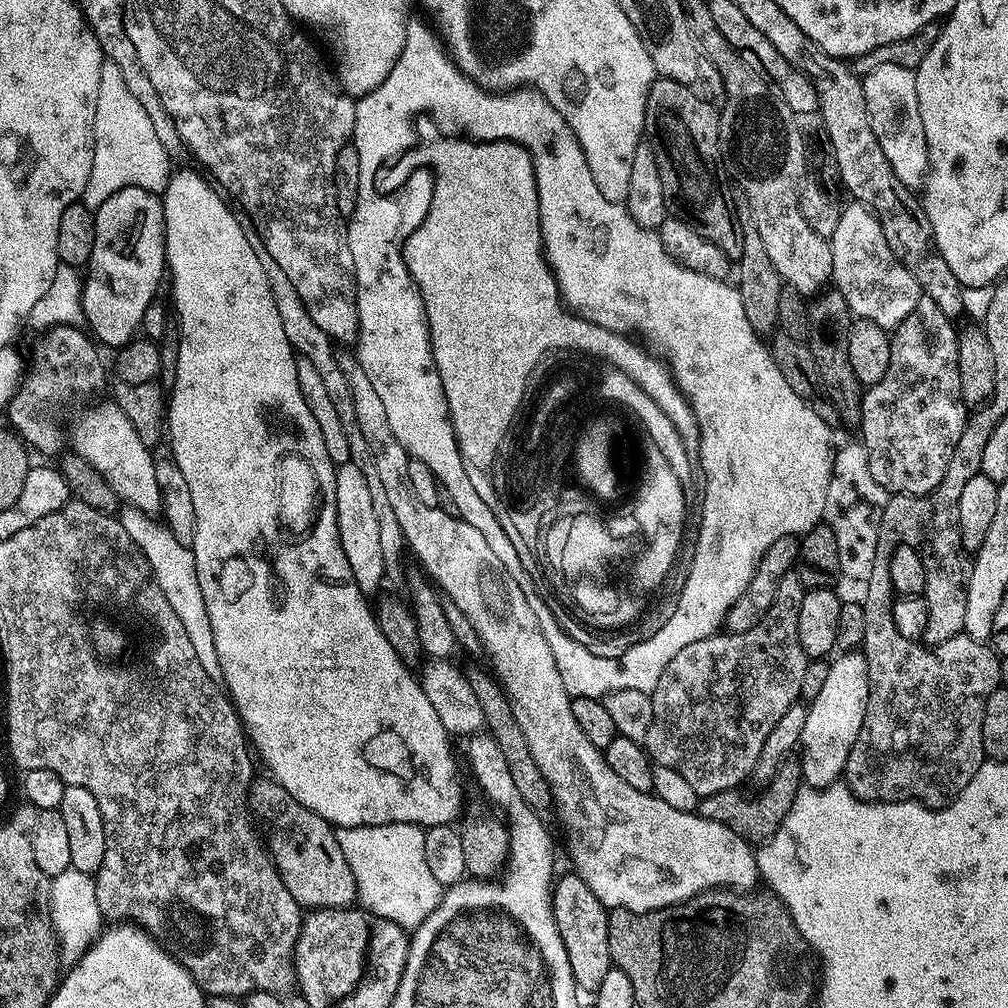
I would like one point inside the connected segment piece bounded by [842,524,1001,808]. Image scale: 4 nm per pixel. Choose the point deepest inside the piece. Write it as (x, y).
(921, 739)

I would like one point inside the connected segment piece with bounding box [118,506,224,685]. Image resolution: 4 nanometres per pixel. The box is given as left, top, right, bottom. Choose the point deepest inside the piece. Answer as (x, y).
(173, 566)

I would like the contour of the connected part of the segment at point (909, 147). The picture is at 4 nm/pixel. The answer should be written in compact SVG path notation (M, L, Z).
M878 66L862 78L866 94L866 118L870 118L870 130L874 130L874 138L878 138L878 146L882 146L882 154L886 154L886 162L894 170L898 182L913 190L923 189L928 178L928 147L926 146L926 130L922 130L922 110L918 110L918 90L916 89L916 73L906 66Z

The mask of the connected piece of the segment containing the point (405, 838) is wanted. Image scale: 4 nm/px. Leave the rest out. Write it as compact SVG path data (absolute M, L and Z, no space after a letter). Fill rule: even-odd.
M379 824L336 828L338 846L350 862L359 903L373 917L415 930L439 906L442 887L426 866L425 829L418 824Z

